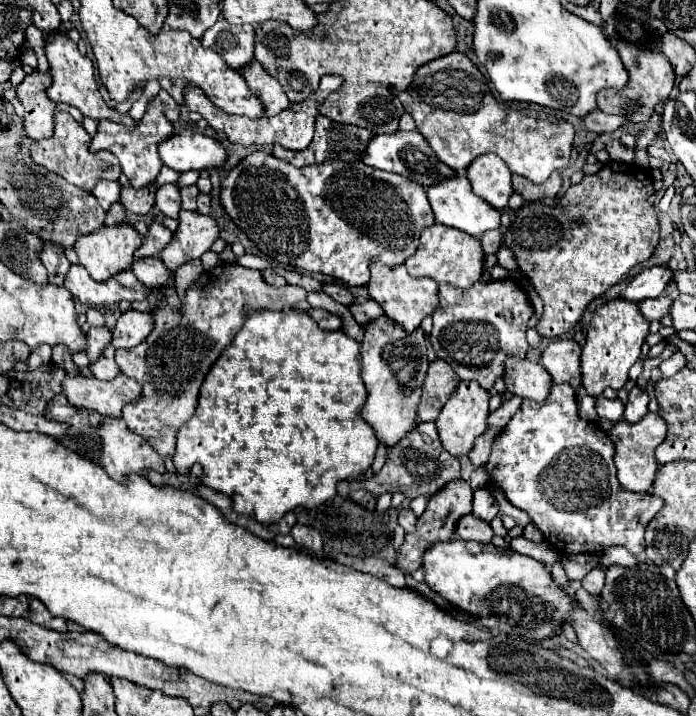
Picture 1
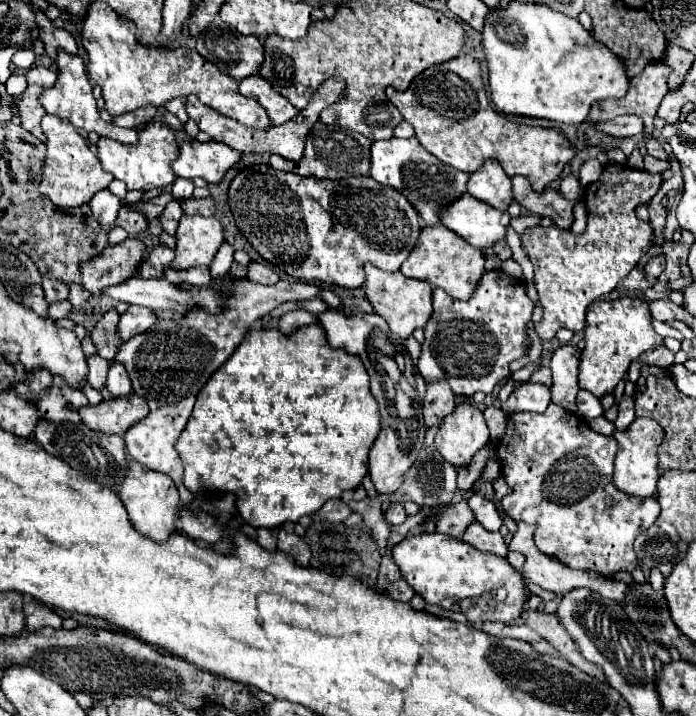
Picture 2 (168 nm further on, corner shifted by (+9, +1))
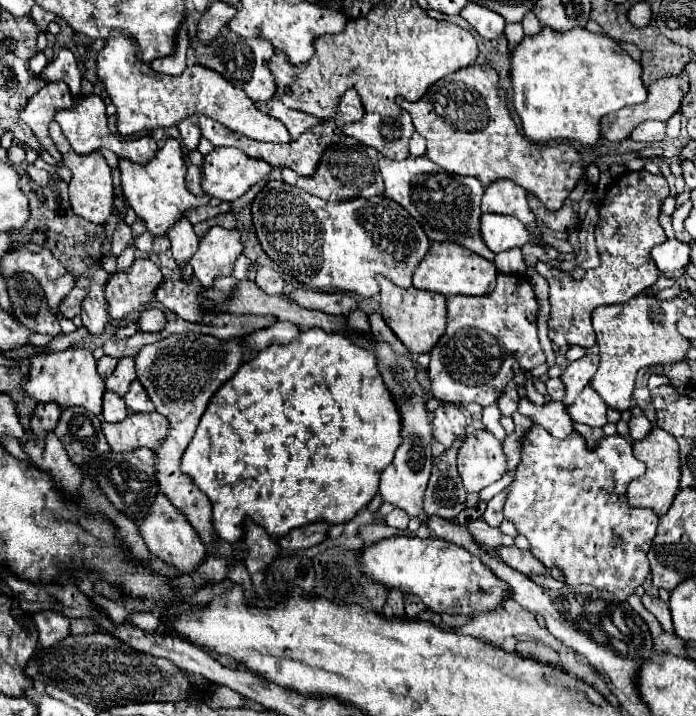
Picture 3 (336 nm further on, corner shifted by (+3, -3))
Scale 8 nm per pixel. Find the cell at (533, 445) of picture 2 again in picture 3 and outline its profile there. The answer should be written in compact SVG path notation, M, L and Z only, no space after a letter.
M534 424L534 426L528 430L528 434L522 438L522 460L520 460L520 464L518 464L518 468L516 468L516 476L514 476L512 484L508 486L510 494L506 496L506 502L504 502L504 518L512 520L514 526L516 526L516 530L518 530L522 536L528 538L528 542L530 542L530 552L534 554L534 558L540 558L540 562L542 562L548 570L558 568L558 570L564 572L564 578L566 578L566 584L568 584L568 586L590 584L590 586L594 586L594 588L612 592L618 600L626 600L630 594L634 594L634 590L636 590L638 586L644 584L644 580L646 580L648 574L650 574L650 566L648 566L646 554L648 554L648 550L650 550L650 546L652 546L652 540L654 540L656 528L658 528L658 520L660 520L650 508L632 508L632 506L628 504L628 500L626 500L626 486L630 484L630 480L642 476L644 470L646 470L644 464L638 462L638 460L634 458L634 454L632 454L632 444L630 444L626 438L618 436L618 434L616 434L616 436L604 436L602 440L598 440L598 442L592 446L592 444L588 444L588 440L586 440L582 434L578 434L578 432L570 434L570 438L554 438L548 430L542 430L542 426L536 426L536 424Z

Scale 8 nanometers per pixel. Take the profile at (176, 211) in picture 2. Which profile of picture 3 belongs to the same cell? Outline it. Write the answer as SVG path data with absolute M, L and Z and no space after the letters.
M180 218L170 230L168 230L168 238L172 242L172 254L176 264L186 264L194 250L198 248L198 236L194 232L194 226L188 218Z

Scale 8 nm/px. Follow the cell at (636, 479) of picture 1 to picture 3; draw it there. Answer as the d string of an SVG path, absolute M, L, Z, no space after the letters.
M654 426L646 438L634 442L634 456L646 464L646 472L640 478L636 478L634 482L630 482L630 486L628 486L630 506L652 508L658 516L666 514L666 510L672 506L672 500L680 488L678 486L680 484L680 460L678 460L676 438Z

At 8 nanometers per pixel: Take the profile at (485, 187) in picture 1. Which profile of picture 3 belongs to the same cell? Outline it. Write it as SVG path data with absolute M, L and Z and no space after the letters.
M502 180L492 182L482 196L482 210L494 214L508 214L518 218L520 222L534 222L534 214L526 202L526 190L522 190L516 182Z

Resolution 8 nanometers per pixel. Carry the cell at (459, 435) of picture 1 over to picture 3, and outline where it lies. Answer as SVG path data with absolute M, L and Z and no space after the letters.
M480 428L462 440L456 462L466 492L480 492L488 484L500 480L506 472L502 444L486 428Z

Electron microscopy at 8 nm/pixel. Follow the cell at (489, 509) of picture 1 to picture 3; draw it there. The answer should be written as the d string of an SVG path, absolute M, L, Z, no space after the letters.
M504 490L504 492L500 492L500 494L496 494L496 496L488 502L486 512L482 514L482 518L484 518L490 526L494 526L494 528L498 528L498 526L500 526L500 522L502 522L502 506L504 506L506 494L508 494L506 490Z

